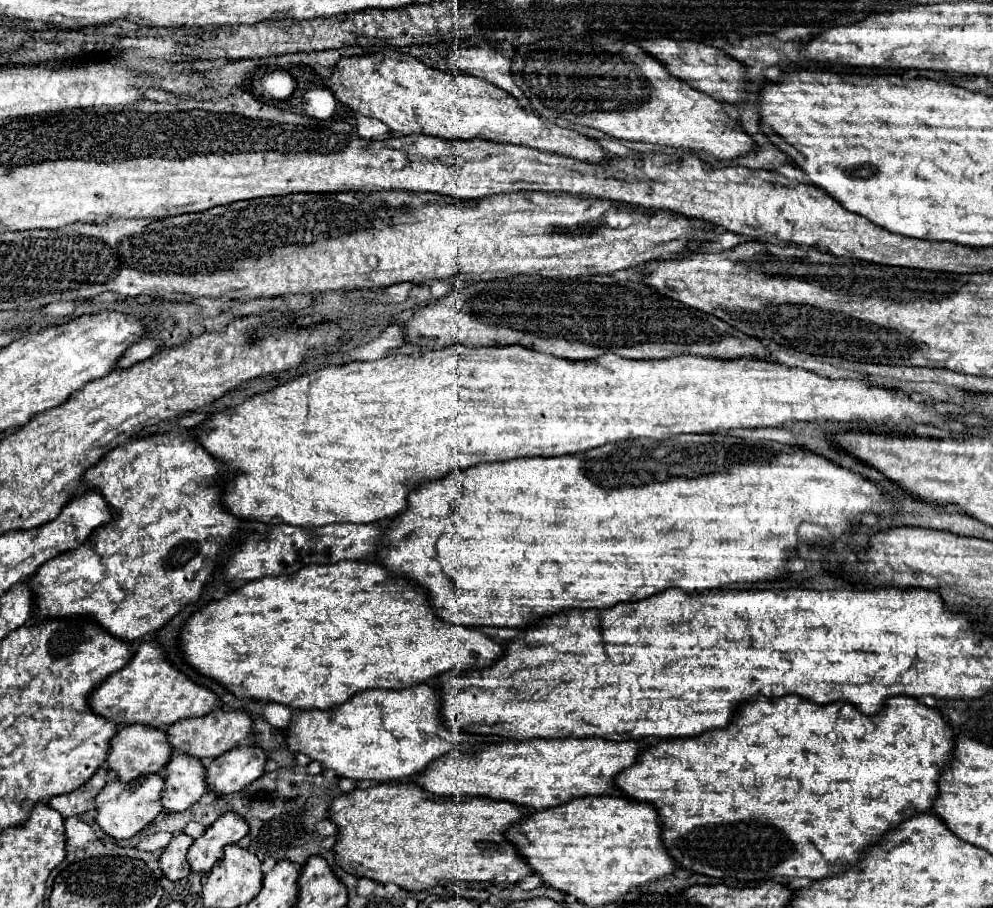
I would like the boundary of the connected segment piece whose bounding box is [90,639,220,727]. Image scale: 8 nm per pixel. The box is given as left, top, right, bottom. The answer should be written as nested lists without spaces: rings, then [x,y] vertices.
[[[150,639],[138,647],[136,655],[128,665],[110,675],[94,691],[94,695],[90,697],[90,705],[94,713],[102,713],[102,717],[116,721],[118,725],[144,723],[156,727],[170,727],[180,719],[202,717],[214,711],[220,705],[220,697],[208,687],[192,681],[186,673],[172,665],[162,645]]]

